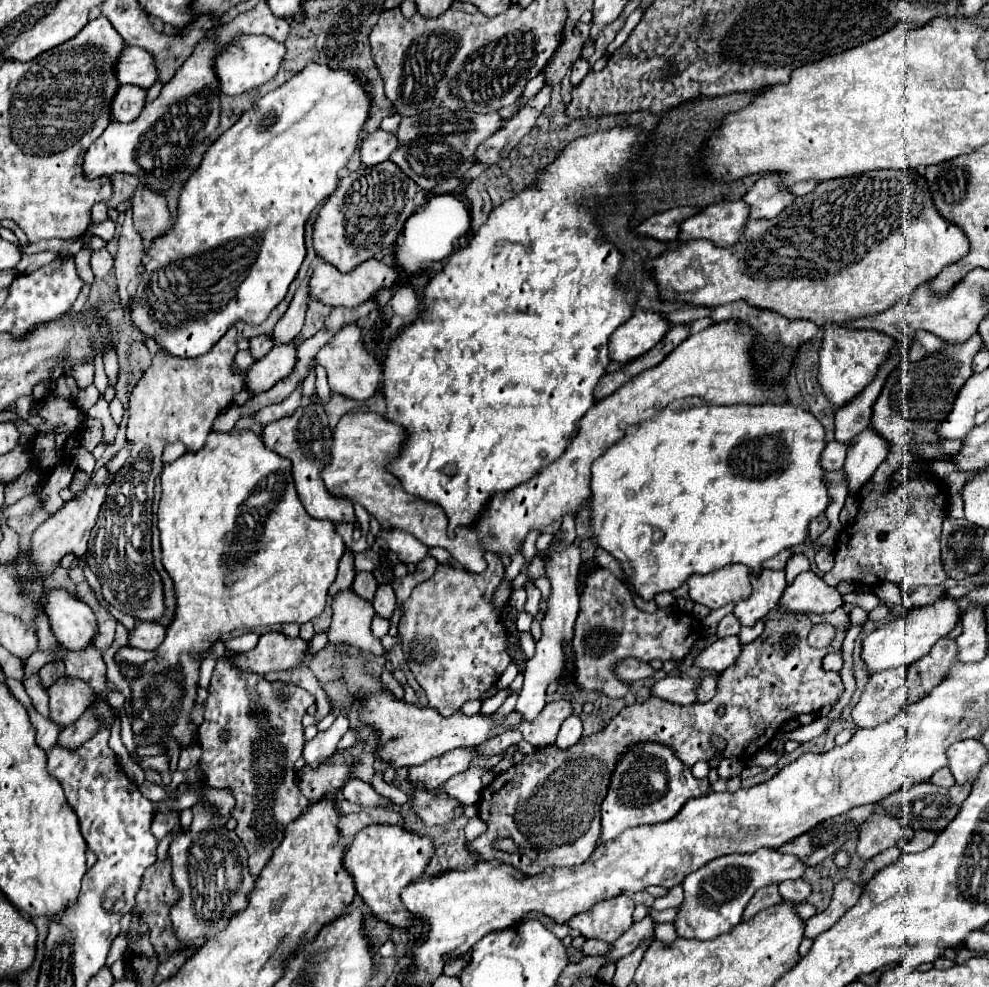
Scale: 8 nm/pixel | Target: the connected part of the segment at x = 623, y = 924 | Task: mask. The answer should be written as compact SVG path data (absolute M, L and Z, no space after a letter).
M617 895L613 899L597 903L597 907L591 907L581 915L573 915L573 919L569 919L569 927L579 929L583 937L613 941L631 927L633 907L635 903L631 897Z

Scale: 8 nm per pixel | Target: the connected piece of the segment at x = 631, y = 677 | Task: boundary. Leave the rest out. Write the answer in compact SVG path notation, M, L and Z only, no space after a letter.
M621 659L617 661L615 665L615 675L617 679L621 681L635 681L635 679L645 679L645 677L651 677L655 671L647 665L647 663L641 663L637 659Z

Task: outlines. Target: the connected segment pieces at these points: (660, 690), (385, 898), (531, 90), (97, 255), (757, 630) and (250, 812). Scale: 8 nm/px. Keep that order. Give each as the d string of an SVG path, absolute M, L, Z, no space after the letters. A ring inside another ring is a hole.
M667 675L663 679L657 679L655 685L651 687L651 695L673 705L695 703L693 681L687 681L687 677L679 677L679 675Z
M369 825L357 833L345 851L345 867L355 879L355 889L369 905L371 913L399 929L413 925L413 913L401 903L401 889L423 877L425 867L435 855L431 837L409 833L397 825Z
M543 71L540 72L537 76L535 76L533 79L528 81L528 83L523 91L522 98L520 97L519 105L518 105L517 109L513 112L513 114L510 117L503 119L503 123L502 123L501 127L503 127L505 121L507 121L507 119L510 119L511 117L517 115L517 113L519 112L519 109L521 109L521 107L523 107L523 105L526 105L527 101L529 101L529 99L531 99L531 97L534 97L534 95L543 87L544 81L545 81L545 79L544 79Z
M107 249L93 251L91 255L91 267L93 267L95 277L105 277L113 269L113 263L115 263L115 257Z
M757 621L753 627L741 627L741 631L739 631L741 643L753 643L753 639L757 639L763 629L765 629L763 621Z
M229 651L225 659L217 659L213 679L209 685L211 695L205 701L205 719L199 725L199 745L203 747L201 759L207 771L207 785L217 789L223 787L233 789L233 795L237 799L237 807L231 813L237 819L235 833L243 841L249 853L249 869L257 877L261 869L265 869L267 863L271 861L275 849L281 845L287 823L297 819L309 807L309 799L305 799L305 795L301 795L301 789L297 787L295 761L301 757L305 745L301 717L309 709L309 705L315 703L315 697L301 689L299 685L269 681L261 673L249 671L249 675L245 675L245 671L237 671L237 667L233 667L233 655L237 653ZM221 729L229 731L227 743L219 743Z

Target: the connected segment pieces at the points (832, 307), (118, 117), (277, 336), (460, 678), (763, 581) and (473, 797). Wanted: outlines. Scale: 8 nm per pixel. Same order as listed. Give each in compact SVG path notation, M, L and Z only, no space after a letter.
M883 169L821 181L815 191L793 201L777 217L749 221L743 237L733 247L689 241L647 265L655 271L665 301L677 299L691 305L717 307L745 299L753 307L771 309L789 319L811 319L817 325L825 325L855 321L889 309L965 253L969 253L969 241L961 235L961 227L953 227L953 223L945 223L937 215L925 175L919 171Z
M121 85L113 99L113 121L133 121L145 107L147 91L133 85Z
M305 279L301 283L301 287L297 289L297 293L295 293L287 313L281 317L281 321L277 323L277 327L271 333L277 343L289 343L289 341L293 341L301 333L309 301L311 301L309 299L309 279Z
M439 565L435 575L425 583L419 583L411 597L403 603L405 615L399 623L399 633L403 637L403 653L407 657L407 665L413 671L417 683L423 687L429 699L429 707L435 707L441 715L449 717L457 713L463 703L471 699L481 699L483 693L499 681L503 671L507 669L509 655L509 635L501 623L501 617L493 613L489 601L497 585L483 575L475 575L469 571L457 571L451 565Z
M763 569L759 577L751 573L751 587L753 591L749 599L741 599L741 603L735 607L735 615L739 617L741 625L753 625L777 605L781 593L787 587L785 571Z
M469 767L467 771L463 771L459 775L453 775L453 779L449 779L447 783L443 783L441 787L451 797L455 797L457 801L461 801L465 805L477 803L477 799L481 797L481 791L483 791L481 777L487 771L491 771L491 769L487 769L487 767Z

